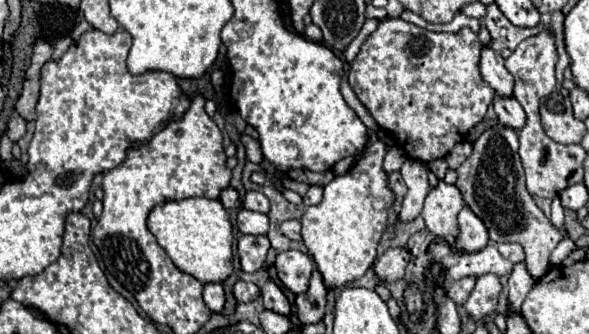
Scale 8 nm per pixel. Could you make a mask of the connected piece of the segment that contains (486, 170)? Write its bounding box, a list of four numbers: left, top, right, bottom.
[456,124,566,276]

